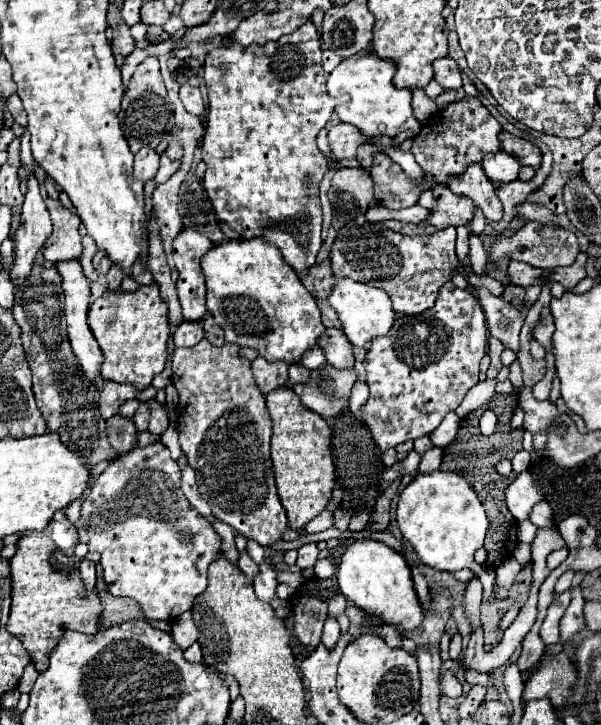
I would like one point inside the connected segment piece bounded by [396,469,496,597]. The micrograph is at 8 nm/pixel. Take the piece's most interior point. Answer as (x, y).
(439, 515)

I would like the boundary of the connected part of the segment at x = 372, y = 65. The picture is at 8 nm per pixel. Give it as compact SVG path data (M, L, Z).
M372 49L360 51L350 59L344 59L330 75L328 75L328 95L334 99L344 99L336 105L336 113L340 121L354 125L358 131L364 131L366 137L396 137L402 131L418 133L420 123L412 115L412 93L410 89L396 89L392 85L394 63L380 59Z

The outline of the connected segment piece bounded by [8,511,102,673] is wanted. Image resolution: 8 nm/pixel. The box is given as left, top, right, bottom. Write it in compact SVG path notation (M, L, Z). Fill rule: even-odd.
M62 511L54 515L54 521L38 533L24 533L24 537L18 541L18 551L10 559L10 571L12 571L12 609L10 609L10 619L8 619L8 631L16 635L22 645L26 647L32 665L36 671L46 671L50 665L50 653L58 645L60 637L64 631L72 629L78 633L90 633L96 635L100 631L100 615L102 615L102 605L98 599L98 591L88 591L82 583L78 563L80 559L74 555L74 547L78 545L78 531L76 527L66 519ZM58 523L58 537L52 537L54 525Z

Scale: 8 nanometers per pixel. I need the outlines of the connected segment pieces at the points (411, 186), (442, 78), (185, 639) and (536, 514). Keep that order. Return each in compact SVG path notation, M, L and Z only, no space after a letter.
M386 153L374 155L374 165L370 169L374 179L374 197L380 205L388 209L404 209L418 203L418 197L422 191L428 189L426 175L414 183L412 177L408 177L400 165L396 165Z
M444 57L434 63L434 79L444 87L444 89L460 89L462 87L462 77L460 69L454 59Z
M190 611L182 613L182 615L174 621L174 625L172 625L172 639L174 639L174 643L176 643L182 651L186 651L186 649L198 639L198 629L196 629L196 625L194 625L194 619L192 619L192 613L190 613Z
M546 501L542 503L536 503L532 507L532 513L530 513L530 521L538 527L552 527L552 509Z

